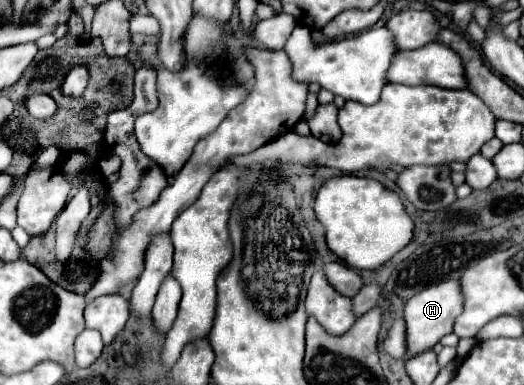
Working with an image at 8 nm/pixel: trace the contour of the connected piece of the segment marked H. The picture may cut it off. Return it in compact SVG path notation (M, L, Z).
M442 281L436 285L430 285L408 299L404 307L404 319L406 319L406 339L408 339L408 355L422 353L426 349L432 349L444 335L452 333L454 319L462 313L464 297L460 281Z

